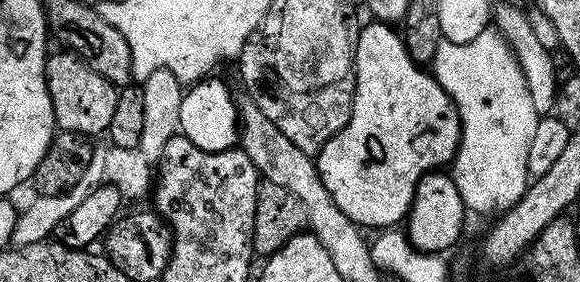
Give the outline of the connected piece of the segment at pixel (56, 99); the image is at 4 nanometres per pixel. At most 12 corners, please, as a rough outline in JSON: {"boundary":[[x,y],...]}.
{"boundary":[[72,52],[45,59],[57,130],[104,135],[112,86]]}

